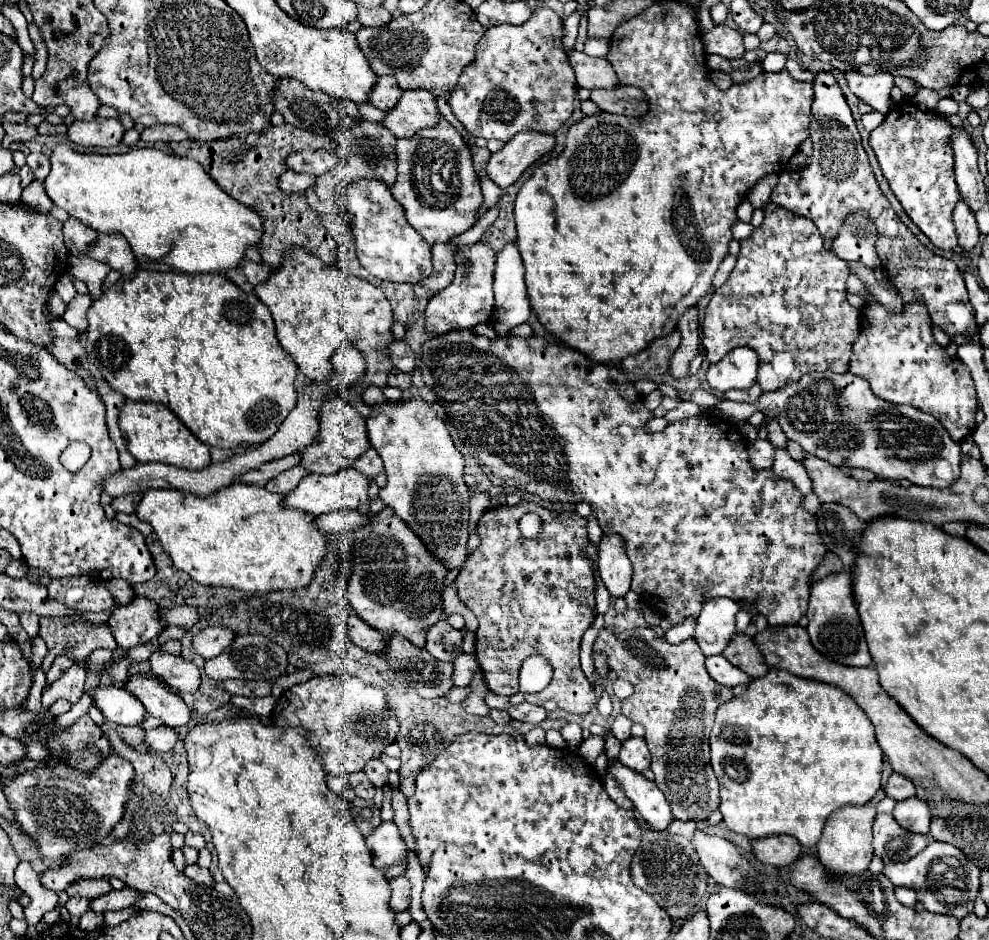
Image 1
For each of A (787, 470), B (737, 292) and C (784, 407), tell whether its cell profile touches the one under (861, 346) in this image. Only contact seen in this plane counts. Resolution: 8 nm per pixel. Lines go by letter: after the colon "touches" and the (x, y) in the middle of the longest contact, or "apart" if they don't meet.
A: apart
B: touches (855, 341)
C: touches (904, 404)

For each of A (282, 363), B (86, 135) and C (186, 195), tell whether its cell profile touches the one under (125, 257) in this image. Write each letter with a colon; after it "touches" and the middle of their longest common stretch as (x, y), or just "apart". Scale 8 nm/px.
A: touches (131, 275)
B: apart
C: touches (123, 238)

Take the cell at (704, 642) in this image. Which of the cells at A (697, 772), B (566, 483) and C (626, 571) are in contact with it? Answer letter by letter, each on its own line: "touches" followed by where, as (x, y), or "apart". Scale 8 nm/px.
A: touches (699, 647)
B: touches (717, 598)
C: apart

